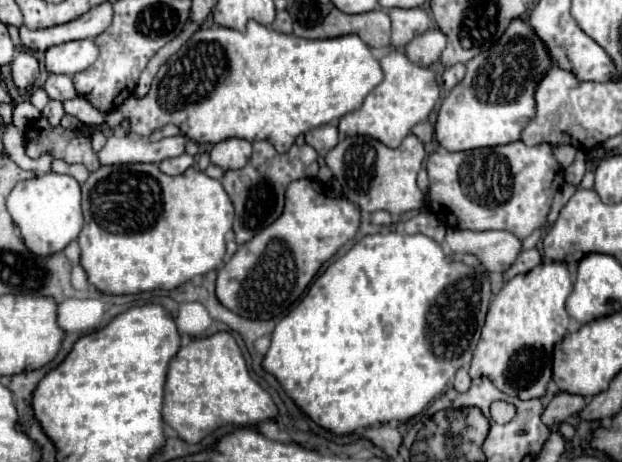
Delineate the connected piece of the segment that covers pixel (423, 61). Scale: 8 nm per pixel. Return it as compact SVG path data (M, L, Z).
M428 29L422 35L416 35L408 45L406 45L406 57L414 61L416 65L426 65L430 67L432 63L438 61L442 49L446 47L446 37L438 29Z

